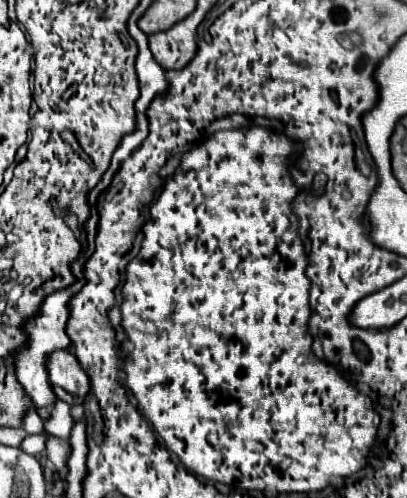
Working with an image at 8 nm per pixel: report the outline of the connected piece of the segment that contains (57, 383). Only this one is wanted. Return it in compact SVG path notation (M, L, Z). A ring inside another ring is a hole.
M66 350L52 352L46 360L46 372L58 400L64 400L70 406L82 404L90 390L90 380L74 354Z

